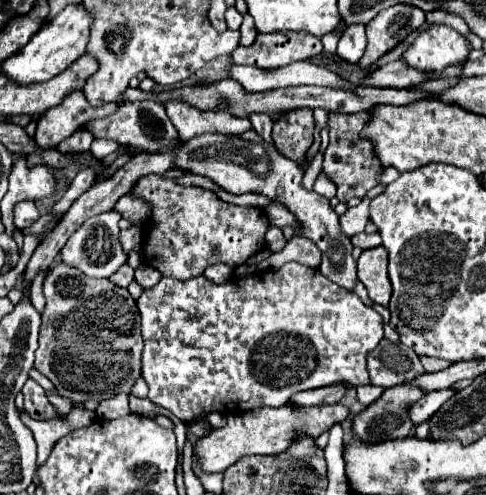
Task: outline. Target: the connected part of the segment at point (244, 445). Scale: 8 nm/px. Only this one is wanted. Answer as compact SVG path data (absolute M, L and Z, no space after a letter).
M322 405L322 407L288 407L278 409L252 409L240 415L228 415L228 423L222 429L212 429L206 437L200 437L194 445L198 469L204 473L224 473L230 465L246 455L276 455L292 443L292 435L320 435L334 423L344 421L348 409L344 405Z

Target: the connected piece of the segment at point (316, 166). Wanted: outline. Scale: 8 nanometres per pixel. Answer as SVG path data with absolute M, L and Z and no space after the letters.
M316 153L316 157L314 157L312 163L308 165L308 169L304 171L304 179L302 179L302 185L304 185L308 191L314 189L314 181L316 181L316 177L320 175L320 171L322 171L322 153Z

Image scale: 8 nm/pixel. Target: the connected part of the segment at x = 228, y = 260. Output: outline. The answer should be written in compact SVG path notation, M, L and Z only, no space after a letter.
M154 173L140 177L132 187L132 193L152 207L152 215L146 221L148 233L152 233L152 243L144 243L144 263L166 277L180 281L192 279L216 263L238 267L246 263L248 257L264 249L264 235L270 221L258 207L224 203L208 189L184 187L176 179L166 179Z

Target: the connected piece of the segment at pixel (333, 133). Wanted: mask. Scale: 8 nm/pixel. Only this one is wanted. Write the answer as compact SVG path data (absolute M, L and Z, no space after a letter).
M364 111L346 115L346 113L330 113L330 145L324 153L324 173L336 183L338 199L346 201L352 197L364 197L368 189L378 185L378 173L382 171L380 161L372 155L372 145L362 143L360 127L364 125Z

